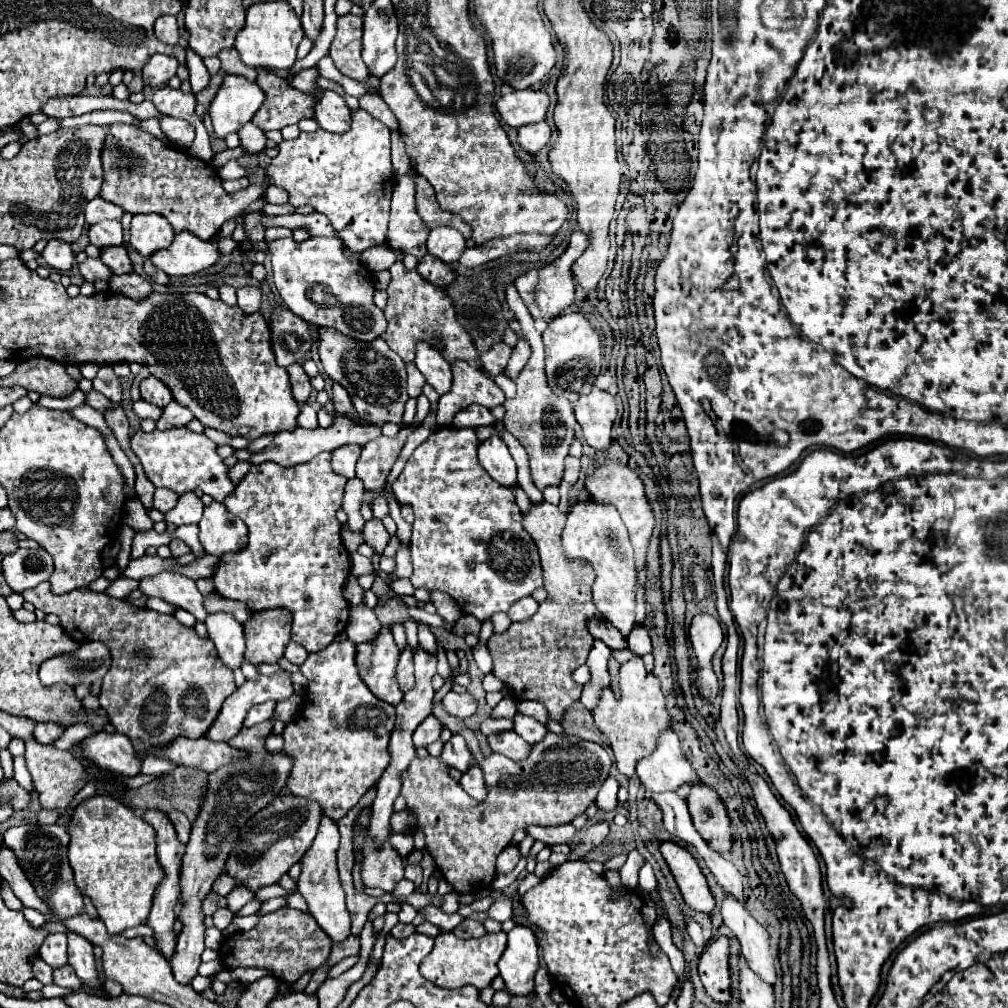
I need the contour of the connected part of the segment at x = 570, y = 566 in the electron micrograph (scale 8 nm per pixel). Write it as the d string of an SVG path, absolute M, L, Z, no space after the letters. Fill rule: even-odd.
M546 501L530 503L530 511L522 513L522 527L530 533L540 553L548 597L530 619L512 623L508 631L494 633L488 639L488 649L494 659L492 673L506 685L514 687L516 701L540 701L556 721L560 721L562 713L580 699L582 685L574 683L570 675L576 667L586 663L594 641L588 633L586 619L596 613L592 603L592 583L596 579L594 569L584 561L568 561L560 549L564 521L566 515Z

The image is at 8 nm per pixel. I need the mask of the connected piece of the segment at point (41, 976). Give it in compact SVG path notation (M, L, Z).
M30 957L28 961L30 961L30 965L32 965L34 977L36 977L42 985L52 983L52 967L50 967L48 963L44 963L40 957Z

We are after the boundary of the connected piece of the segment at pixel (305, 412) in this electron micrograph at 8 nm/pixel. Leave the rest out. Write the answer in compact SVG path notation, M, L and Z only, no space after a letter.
M304 403L302 407L300 407L302 411L300 411L300 415L298 415L298 425L300 427L318 427L318 423L316 423L316 411L308 405L308 403Z

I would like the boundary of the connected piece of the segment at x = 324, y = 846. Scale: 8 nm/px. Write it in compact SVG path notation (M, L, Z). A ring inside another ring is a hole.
M328 817L320 819L320 831L318 831L316 839L312 841L312 847L304 853L304 859L300 861L302 873L298 877L298 891L306 899L308 911L312 913L316 923L326 931L326 935L336 943L344 941L350 935L350 915L348 915L348 909L344 903L346 895L340 885L338 867L336 867L338 843L340 843L338 825Z

